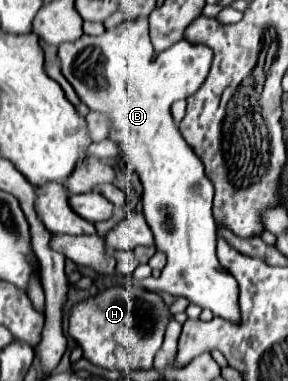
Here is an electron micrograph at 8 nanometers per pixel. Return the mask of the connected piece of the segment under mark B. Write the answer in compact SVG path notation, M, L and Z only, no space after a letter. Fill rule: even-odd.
M140 16L134 20L126 20L118 24L116 28L106 30L100 36L82 34L76 42L68 46L66 42L62 42L58 48L58 58L60 58L60 70L64 78L72 84L80 100L92 112L100 112L108 118L110 122L108 138L120 146L126 166L142 182L144 218L154 234L156 248L166 252L168 256L168 264L164 266L160 278L146 278L142 280L142 286L148 290L164 290L172 296L184 296L192 304L212 310L214 316L220 316L232 324L238 324L240 322L238 282L234 280L234 276L230 276L230 272L226 272L218 264L218 258L214 252L214 244L216 244L216 226L214 226L214 216L212 216L214 186L204 172L202 160L186 144L186 140L182 138L170 114L170 104L174 100L194 94L202 86L202 80L206 80L210 62L212 62L212 50L204 44L192 44L188 40L180 40L174 46L166 48L164 52L156 54L148 36L148 18ZM90 74L100 74L102 82L98 86L90 86Z

